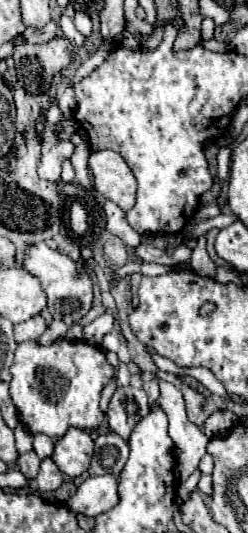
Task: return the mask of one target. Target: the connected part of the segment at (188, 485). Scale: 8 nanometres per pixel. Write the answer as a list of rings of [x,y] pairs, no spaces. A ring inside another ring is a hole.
[[[195,470],[195,472],[187,478],[187,480],[183,480],[183,482],[179,484],[179,494],[181,494],[181,500],[189,500],[191,492],[197,488],[199,478],[201,478],[201,474],[199,474],[199,470]]]

